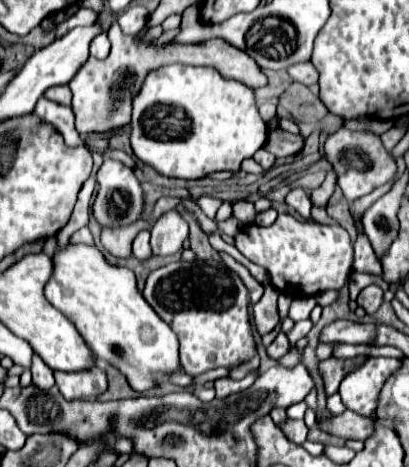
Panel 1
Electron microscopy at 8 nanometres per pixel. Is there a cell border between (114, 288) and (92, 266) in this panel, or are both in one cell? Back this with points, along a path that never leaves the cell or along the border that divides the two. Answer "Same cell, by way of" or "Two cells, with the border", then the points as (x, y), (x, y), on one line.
Same cell, by way of (106, 274)

